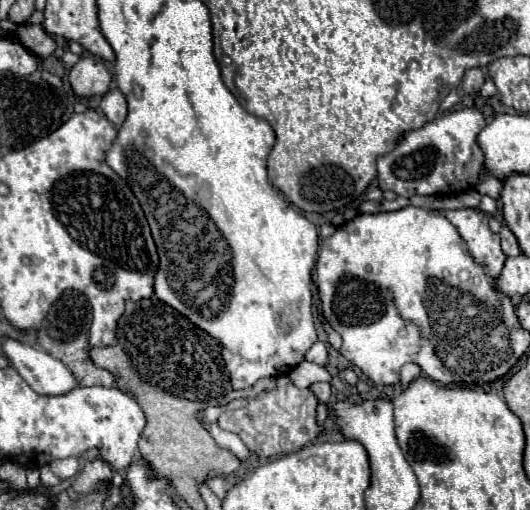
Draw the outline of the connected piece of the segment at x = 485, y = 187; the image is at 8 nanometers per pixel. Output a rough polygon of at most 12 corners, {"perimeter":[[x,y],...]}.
{"perimeter":[[493,176],[479,182],[479,192],[499,202],[501,182]]}

